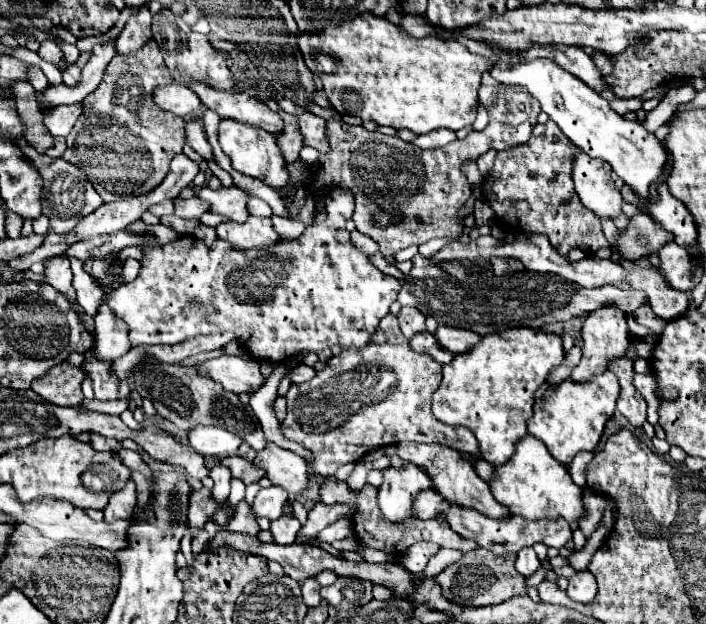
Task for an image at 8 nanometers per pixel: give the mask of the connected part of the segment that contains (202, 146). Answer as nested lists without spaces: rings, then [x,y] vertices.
[[[190,121],[190,123],[186,123],[184,129],[186,129],[186,141],[188,141],[188,145],[190,145],[196,153],[200,153],[206,163],[212,163],[212,161],[214,161],[212,145],[208,143],[208,139],[206,139],[206,135],[204,135],[202,125],[200,125],[198,121]]]

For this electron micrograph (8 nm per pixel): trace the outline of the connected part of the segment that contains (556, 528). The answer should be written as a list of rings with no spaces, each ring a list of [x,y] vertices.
[[[424,491],[418,501],[416,501],[416,515],[414,517],[436,517],[436,515],[446,515],[446,521],[450,523],[452,531],[456,531],[458,535],[472,539],[478,543],[478,547],[484,547],[488,551],[492,551],[494,555],[508,555],[508,553],[518,553],[524,547],[532,547],[534,543],[544,543],[548,547],[564,547],[570,539],[572,539],[572,531],[570,525],[566,521],[528,521],[528,519],[518,519],[518,517],[508,517],[508,519],[488,519],[486,515],[474,511],[474,509],[464,509],[458,505],[448,503],[446,499],[442,499],[442,495],[438,495],[436,491]]]

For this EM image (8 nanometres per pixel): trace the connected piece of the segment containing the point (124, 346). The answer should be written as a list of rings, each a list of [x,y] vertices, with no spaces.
[[[106,303],[98,307],[98,315],[94,321],[94,355],[98,355],[98,359],[114,361],[130,351],[132,345],[128,341],[128,327],[110,311]]]

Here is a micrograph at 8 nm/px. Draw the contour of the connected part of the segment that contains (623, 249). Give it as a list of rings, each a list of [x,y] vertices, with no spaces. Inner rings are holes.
[[[638,213],[636,217],[630,219],[626,233],[618,237],[618,249],[622,257],[636,261],[656,253],[662,245],[670,241],[674,241],[670,231],[666,231],[664,227],[658,227],[658,223],[650,219],[650,215]]]

